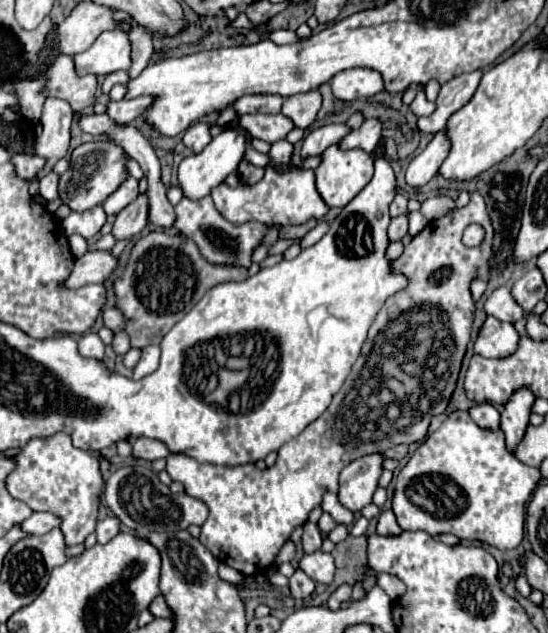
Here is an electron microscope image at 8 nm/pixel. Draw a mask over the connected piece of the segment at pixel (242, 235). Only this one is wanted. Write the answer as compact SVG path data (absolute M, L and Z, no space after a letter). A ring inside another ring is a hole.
M209 195L203 199L197 199L197 201L183 197L175 205L175 213L177 213L175 231L193 239L195 245L199 247L199 253L203 255L203 259L207 259L209 263L215 263L215 265L235 265L235 267L249 269L253 251L261 245L261 241L269 233L269 227L265 223L255 223L255 221L241 223L241 225L227 223L227 219L223 219L223 215L219 215L219 211Z

